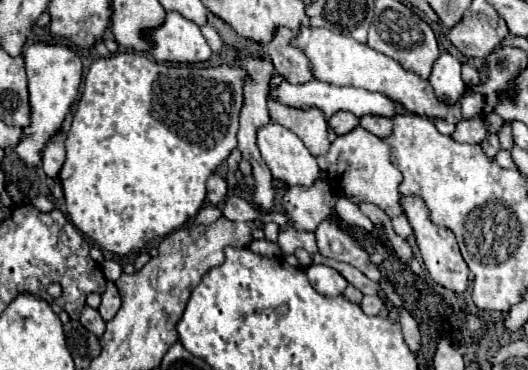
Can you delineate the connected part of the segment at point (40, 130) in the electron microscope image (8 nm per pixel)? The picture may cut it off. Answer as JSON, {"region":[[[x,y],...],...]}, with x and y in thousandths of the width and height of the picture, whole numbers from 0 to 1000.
{"region":[[[57,119],[45,135],[49,195],[53,195],[53,249],[57,249],[57,335],[45,341],[45,362],[30,389],[30,416],[45,449],[64,454],[80,438],[80,405],[98,378],[102,362],[117,351],[129,297],[148,265],[155,222],[155,168],[125,124],[110,119]]]}

